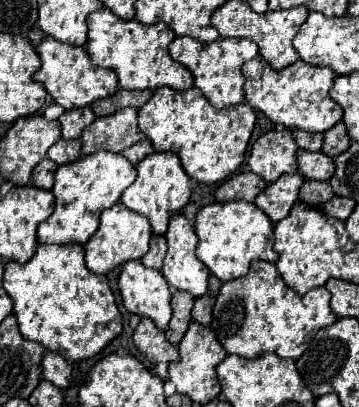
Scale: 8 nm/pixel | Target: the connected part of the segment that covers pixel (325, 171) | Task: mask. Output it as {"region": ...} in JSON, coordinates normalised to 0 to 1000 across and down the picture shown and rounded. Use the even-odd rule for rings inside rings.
{"region":[[[830,369],[830,423],[858,442],[919,442],[930,423],[930,393],[897,373]]]}

